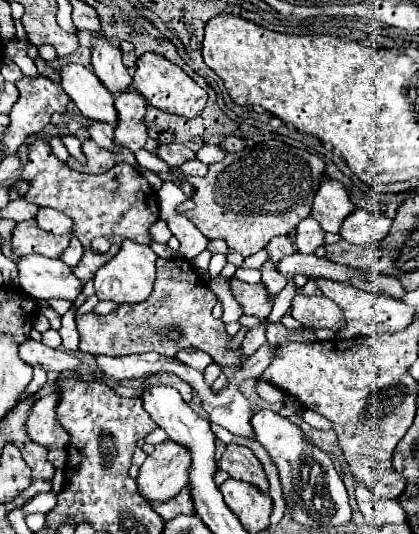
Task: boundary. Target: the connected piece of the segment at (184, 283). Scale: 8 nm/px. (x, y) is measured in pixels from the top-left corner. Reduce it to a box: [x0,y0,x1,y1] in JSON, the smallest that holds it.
[77,257,241,365]

